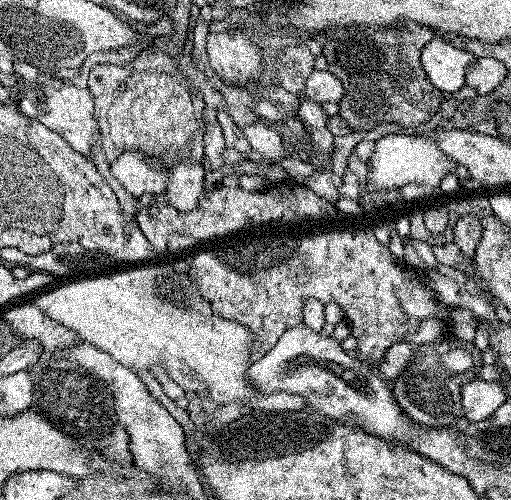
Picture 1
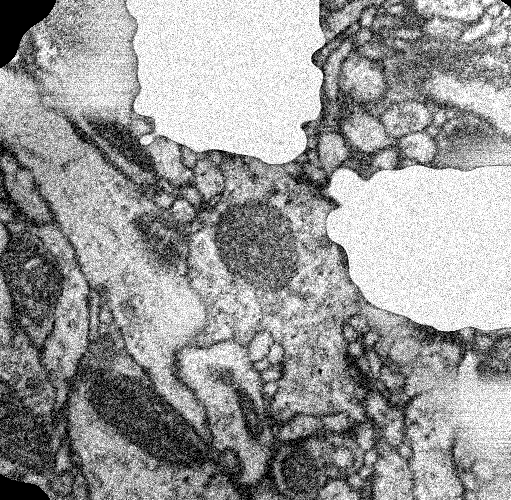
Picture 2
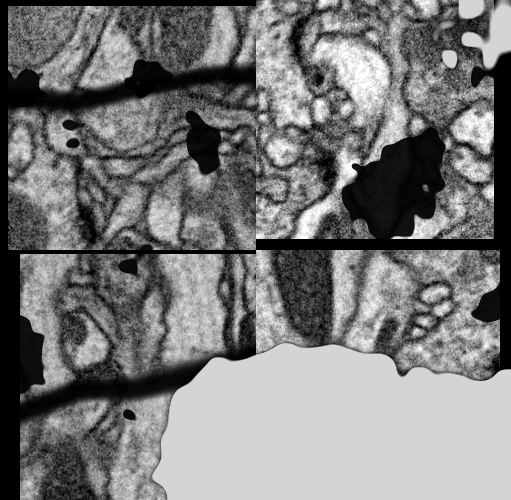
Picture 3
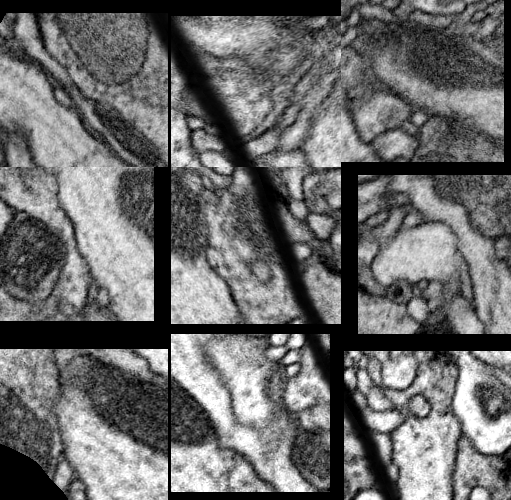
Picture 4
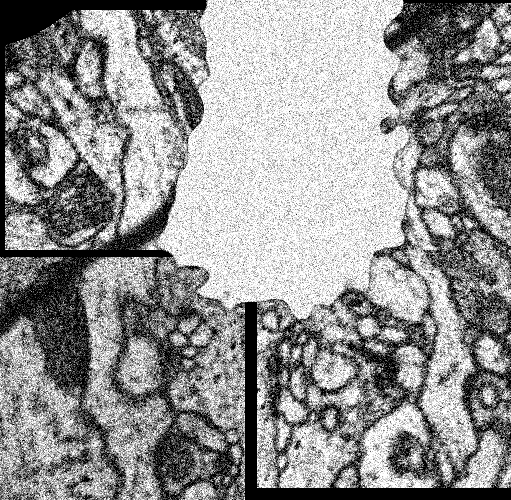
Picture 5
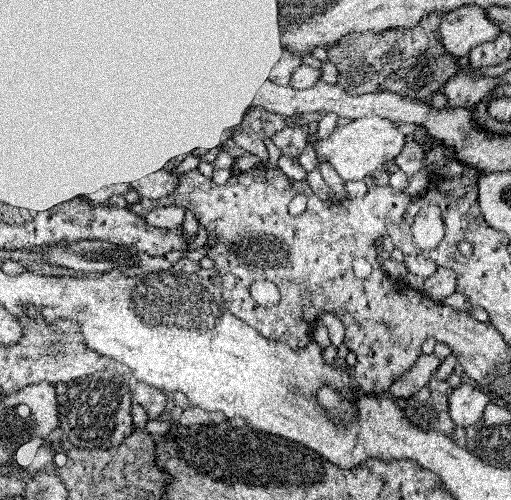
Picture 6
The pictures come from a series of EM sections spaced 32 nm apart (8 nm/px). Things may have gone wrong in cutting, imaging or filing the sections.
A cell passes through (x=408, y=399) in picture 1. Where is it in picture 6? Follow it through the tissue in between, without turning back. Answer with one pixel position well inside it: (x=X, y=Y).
(x=429, y=409)

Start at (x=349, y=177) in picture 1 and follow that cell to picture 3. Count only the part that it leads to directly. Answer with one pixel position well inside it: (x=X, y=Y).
(x=336, y=21)

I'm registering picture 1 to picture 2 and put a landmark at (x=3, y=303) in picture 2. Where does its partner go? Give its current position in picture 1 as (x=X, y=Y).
(x=52, y=442)

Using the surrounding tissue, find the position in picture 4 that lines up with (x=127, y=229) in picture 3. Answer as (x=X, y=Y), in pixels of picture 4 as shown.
(x=310, y=176)

